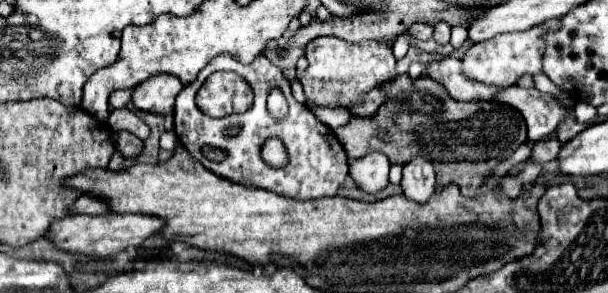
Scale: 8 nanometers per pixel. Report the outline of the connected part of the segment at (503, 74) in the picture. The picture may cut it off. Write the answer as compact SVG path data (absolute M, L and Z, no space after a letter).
M558 18L550 20L548 24L538 24L536 28L530 28L524 32L508 32L508 34L494 36L492 40L474 44L462 56L462 72L470 80L476 80L476 82L482 82L488 86L500 86L500 88L514 86L520 76L542 72L542 56L544 56L544 48L546 48L544 34L554 32L554 30L560 30Z

